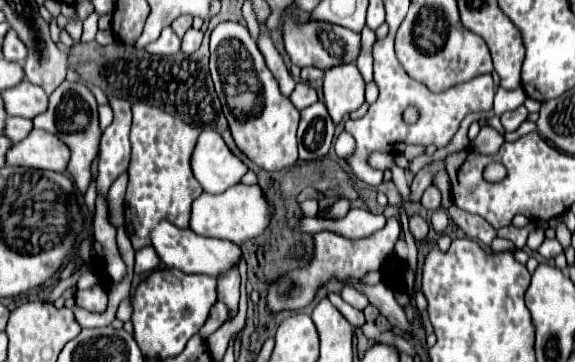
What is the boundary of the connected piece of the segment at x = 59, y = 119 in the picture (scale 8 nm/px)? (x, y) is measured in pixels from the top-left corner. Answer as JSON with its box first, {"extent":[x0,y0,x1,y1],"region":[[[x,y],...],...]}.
{"extent":[32,81,102,195],"region":[[[64,81],[48,99],[50,99],[48,101],[48,111],[36,115],[32,119],[32,123],[38,129],[44,129],[44,131],[56,135],[60,141],[64,141],[64,145],[68,145],[70,161],[68,161],[66,173],[72,177],[78,193],[84,195],[86,189],[88,189],[88,183],[92,179],[90,167],[92,167],[94,157],[98,155],[98,145],[100,145],[100,135],[102,135],[102,129],[98,125],[96,99],[94,99],[92,91],[86,85],[70,83],[70,81]]]}

